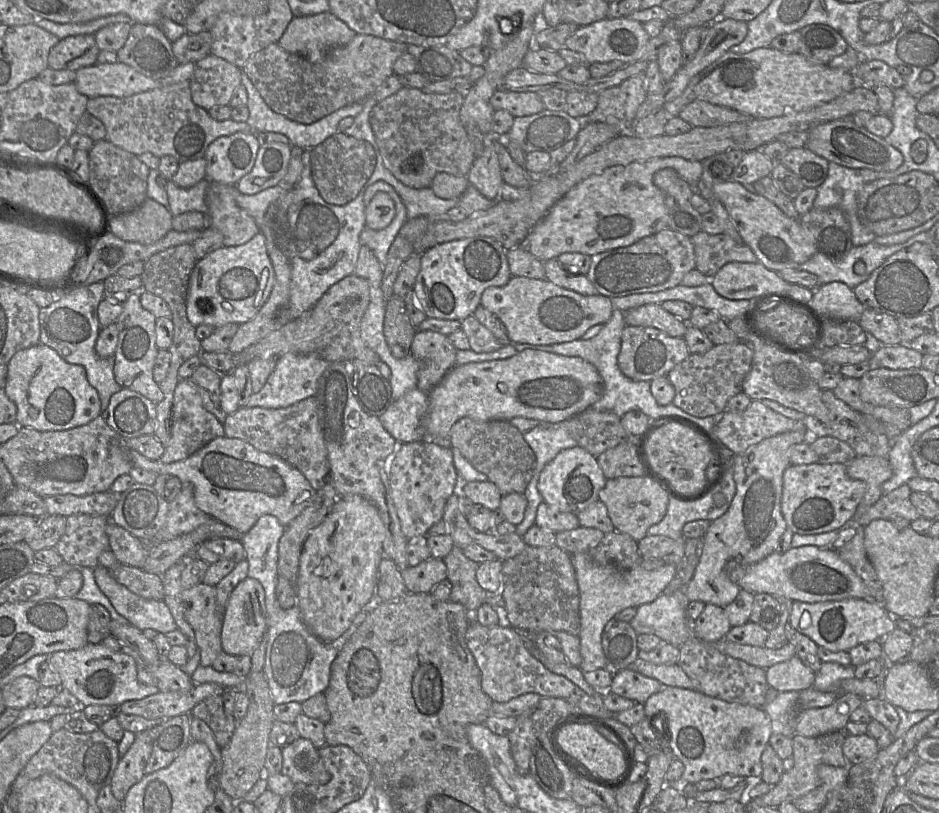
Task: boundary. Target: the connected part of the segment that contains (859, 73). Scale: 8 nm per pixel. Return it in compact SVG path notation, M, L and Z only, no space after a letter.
M881 60L861 62L851 72L853 87L872 89L877 85L885 85L892 90L903 88L904 79L897 70Z

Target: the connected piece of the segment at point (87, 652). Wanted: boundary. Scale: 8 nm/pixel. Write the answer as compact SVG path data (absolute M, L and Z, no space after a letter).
M87 643L79 649L53 652L47 655L47 662L60 676L61 688L73 694L83 706L119 707L125 701L139 700L161 691L155 686L139 682L132 657L114 652L102 643Z

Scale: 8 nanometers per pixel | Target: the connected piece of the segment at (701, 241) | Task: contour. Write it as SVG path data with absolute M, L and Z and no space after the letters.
M700 231L691 237L694 246L695 268L708 279L730 262L756 263L753 251L745 244L738 244L725 233L710 235Z

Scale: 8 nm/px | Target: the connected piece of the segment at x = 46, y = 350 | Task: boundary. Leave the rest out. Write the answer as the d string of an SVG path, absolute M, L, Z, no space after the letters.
M41 343L19 350L10 359L5 393L17 407L18 426L38 431L82 426L102 413L100 397L89 383L85 368L66 362L54 349Z

